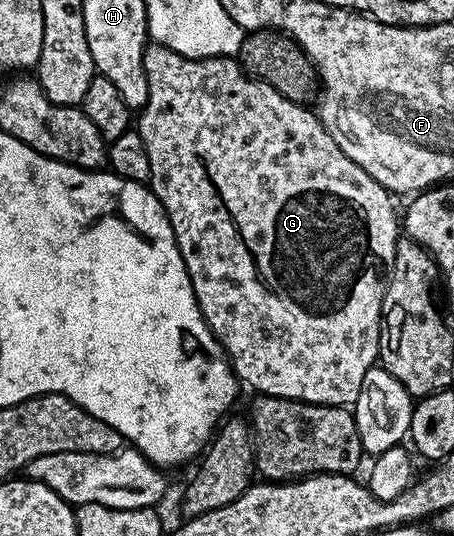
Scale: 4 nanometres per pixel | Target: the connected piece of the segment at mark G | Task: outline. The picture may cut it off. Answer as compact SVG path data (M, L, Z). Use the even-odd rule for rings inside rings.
M149 42L148 47L144 51L144 72L146 73L148 96L146 97L146 105L139 108L138 111L138 130L142 137L142 145L146 145L146 157L150 157L148 183L151 191L158 197L158 201L174 229L176 244L182 253L182 261L186 265L186 273L192 282L192 288L196 294L196 303L200 306L202 317L208 322L208 328L212 330L214 337L220 342L220 346L223 347L224 354L228 357L228 362L232 364L232 370L236 372L237 380L243 386L245 383L246 386L253 387L253 392L261 395L297 399L303 403L325 403L327 407L343 407L355 404L358 393L362 389L362 377L366 377L366 373L372 367L377 366L380 354L380 310L384 300L386 276L389 274L392 262L396 256L396 240L398 238L398 211L396 215L395 209L392 208L393 196L382 184L369 177L357 163L350 161L350 157L346 157L342 153L342 149L338 149L334 137L330 137L330 133L326 133L326 129L320 124L315 110L307 111L309 109L307 106L282 97L282 93L278 93L270 84L264 83L260 79L253 79L235 58L191 59L190 57L182 57L182 53L174 53L174 49L166 49L160 43Z

